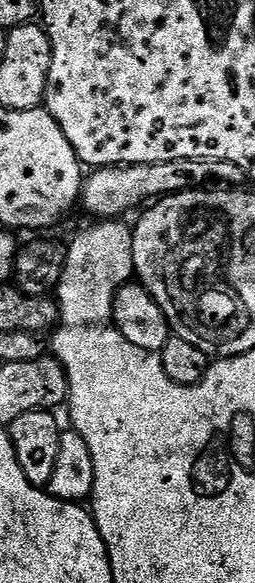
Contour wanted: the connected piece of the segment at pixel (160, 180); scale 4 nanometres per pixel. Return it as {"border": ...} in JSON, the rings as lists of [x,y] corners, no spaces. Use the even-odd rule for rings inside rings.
{"border":[[[170,161],[164,165],[129,165],[126,167],[99,167],[83,182],[81,209],[92,213],[95,219],[119,219],[135,209],[146,197],[159,199],[188,188],[194,177],[209,169],[205,161]]]}

